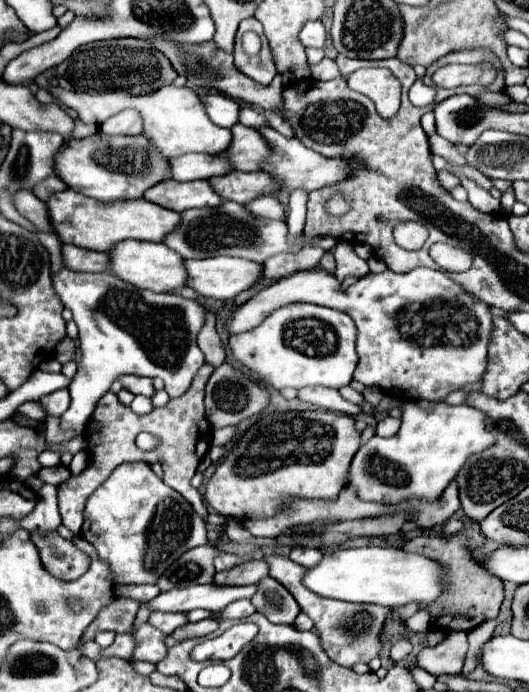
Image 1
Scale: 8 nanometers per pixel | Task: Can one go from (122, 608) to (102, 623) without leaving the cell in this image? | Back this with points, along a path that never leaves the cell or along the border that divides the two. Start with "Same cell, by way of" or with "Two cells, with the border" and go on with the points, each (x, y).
Same cell, by way of (111, 612)

